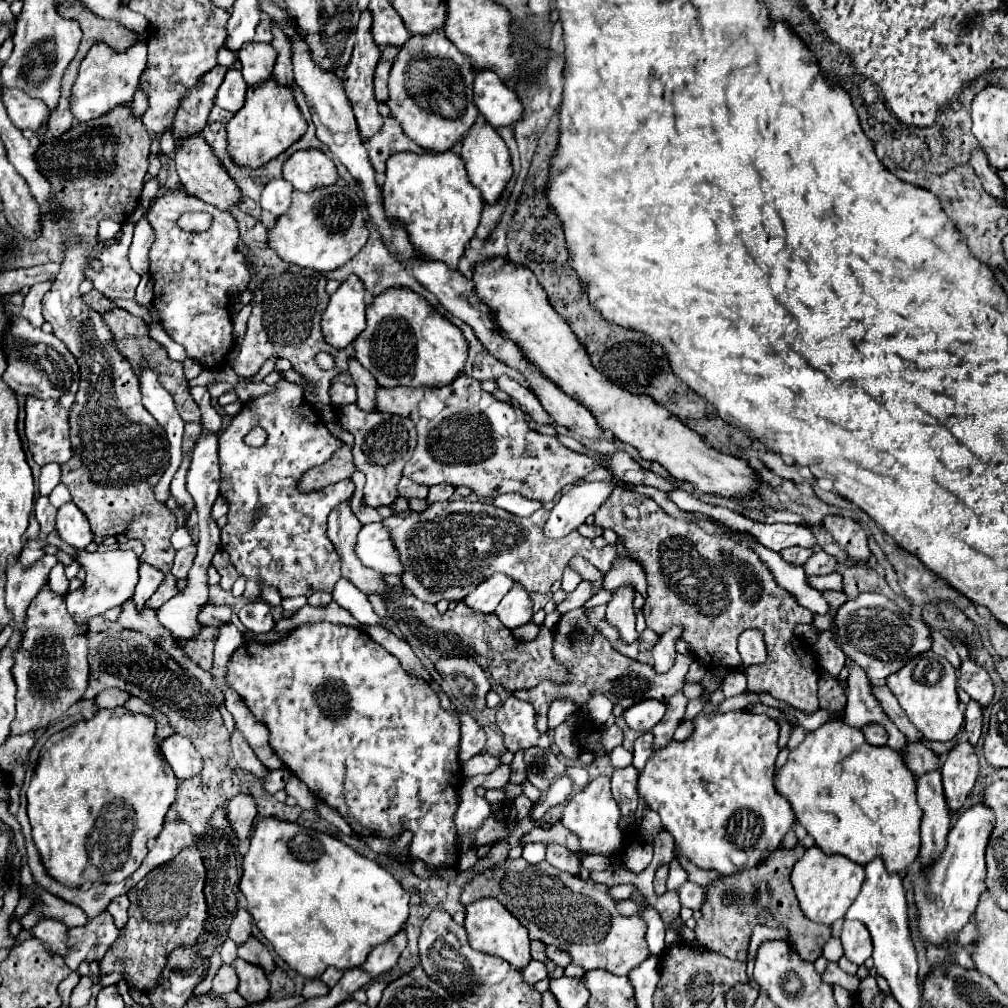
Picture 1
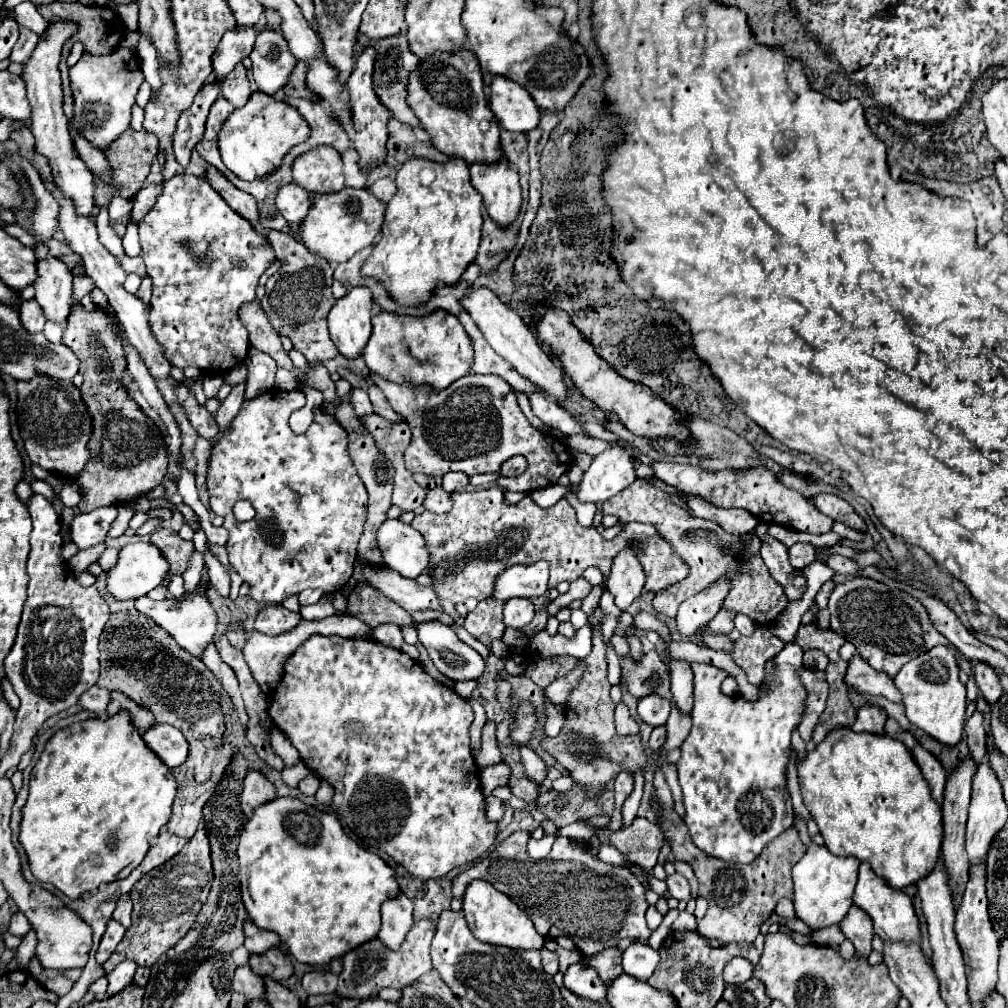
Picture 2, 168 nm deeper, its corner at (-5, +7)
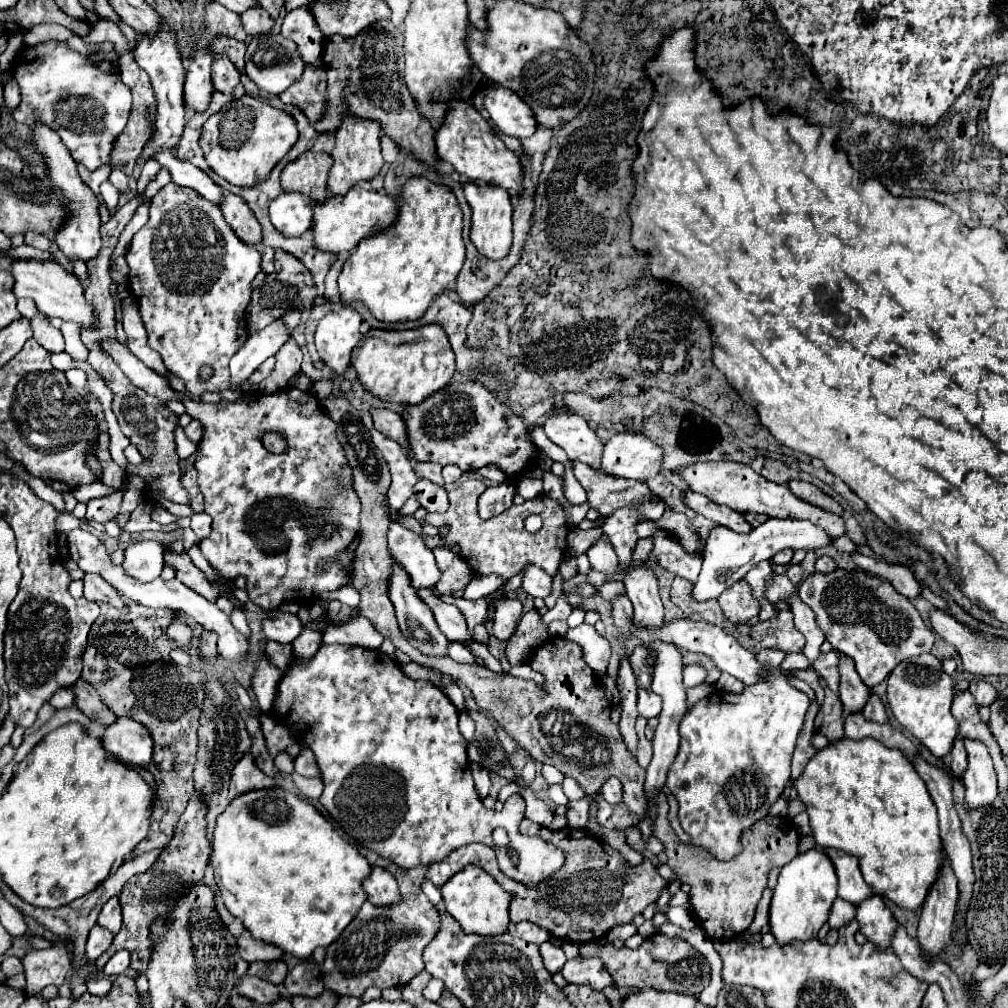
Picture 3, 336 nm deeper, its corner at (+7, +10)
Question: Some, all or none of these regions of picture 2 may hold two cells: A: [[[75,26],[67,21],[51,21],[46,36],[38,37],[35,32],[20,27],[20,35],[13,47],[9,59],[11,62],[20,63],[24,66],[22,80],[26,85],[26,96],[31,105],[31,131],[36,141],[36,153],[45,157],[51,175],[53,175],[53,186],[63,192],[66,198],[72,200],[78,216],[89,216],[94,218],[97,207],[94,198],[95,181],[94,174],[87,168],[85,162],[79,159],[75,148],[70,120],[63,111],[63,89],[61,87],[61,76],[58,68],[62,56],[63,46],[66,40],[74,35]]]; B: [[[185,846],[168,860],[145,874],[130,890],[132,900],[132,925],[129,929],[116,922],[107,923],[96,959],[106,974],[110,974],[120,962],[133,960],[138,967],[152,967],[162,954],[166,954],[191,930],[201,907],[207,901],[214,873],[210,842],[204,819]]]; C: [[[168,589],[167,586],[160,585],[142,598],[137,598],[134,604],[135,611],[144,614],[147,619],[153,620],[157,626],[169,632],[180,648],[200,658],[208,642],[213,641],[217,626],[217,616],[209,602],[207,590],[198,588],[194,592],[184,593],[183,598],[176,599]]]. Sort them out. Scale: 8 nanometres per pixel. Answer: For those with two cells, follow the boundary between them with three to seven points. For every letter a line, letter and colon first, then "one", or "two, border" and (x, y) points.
A: two, border (40, 37), (31, 55), (23, 65)
B: two, border (126, 929), (124, 936), (102, 965)
C: two, border (145, 596), (157, 601), (165, 598), (175, 599)

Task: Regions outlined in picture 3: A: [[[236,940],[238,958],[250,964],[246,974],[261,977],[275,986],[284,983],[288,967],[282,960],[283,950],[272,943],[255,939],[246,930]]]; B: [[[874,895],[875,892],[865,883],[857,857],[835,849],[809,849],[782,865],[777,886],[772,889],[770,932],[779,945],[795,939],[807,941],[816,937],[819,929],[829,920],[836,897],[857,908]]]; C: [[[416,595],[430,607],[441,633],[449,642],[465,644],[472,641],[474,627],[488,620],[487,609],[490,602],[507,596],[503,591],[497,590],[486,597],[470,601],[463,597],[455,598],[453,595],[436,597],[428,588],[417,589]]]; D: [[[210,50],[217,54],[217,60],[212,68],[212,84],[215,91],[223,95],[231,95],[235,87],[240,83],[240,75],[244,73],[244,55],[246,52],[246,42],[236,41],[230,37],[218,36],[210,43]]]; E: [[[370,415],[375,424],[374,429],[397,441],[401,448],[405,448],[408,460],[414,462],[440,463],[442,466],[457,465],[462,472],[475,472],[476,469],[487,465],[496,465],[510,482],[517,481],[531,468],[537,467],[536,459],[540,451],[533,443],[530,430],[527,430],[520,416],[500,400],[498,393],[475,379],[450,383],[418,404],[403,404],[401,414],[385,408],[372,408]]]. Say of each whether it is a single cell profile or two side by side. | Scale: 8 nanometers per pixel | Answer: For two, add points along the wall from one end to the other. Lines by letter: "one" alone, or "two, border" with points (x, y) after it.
A: two, border (281, 959), (254, 961), (250, 964)
B: two, border (824, 850), (836, 872), (836, 892), (838, 896)
C: two, border (440, 598), (454, 604), (459, 609), (465, 619), (464, 622), (467, 630), (471, 634)
D: two, border (217, 55), (223, 53), (241, 73)
E: two, border (400, 414), (407, 441), (405, 447)

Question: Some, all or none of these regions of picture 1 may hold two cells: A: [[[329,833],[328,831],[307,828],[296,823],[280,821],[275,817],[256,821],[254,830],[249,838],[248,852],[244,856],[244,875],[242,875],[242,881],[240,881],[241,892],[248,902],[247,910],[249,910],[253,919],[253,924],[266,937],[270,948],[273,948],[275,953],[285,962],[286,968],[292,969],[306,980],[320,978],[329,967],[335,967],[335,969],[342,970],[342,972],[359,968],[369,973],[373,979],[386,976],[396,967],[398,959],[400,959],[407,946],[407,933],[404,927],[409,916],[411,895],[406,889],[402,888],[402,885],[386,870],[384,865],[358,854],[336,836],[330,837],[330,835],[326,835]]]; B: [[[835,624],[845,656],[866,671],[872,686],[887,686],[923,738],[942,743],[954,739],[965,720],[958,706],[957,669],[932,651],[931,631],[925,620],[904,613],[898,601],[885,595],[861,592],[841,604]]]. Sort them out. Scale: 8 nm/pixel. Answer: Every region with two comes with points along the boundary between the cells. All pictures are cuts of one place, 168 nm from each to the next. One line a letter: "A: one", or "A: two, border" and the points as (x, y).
A: two, border (403, 930), (400, 930), (384, 942), (379, 943), (358, 967)
B: two, border (930, 649), (923, 650), (910, 658), (884, 681), (885, 685)

